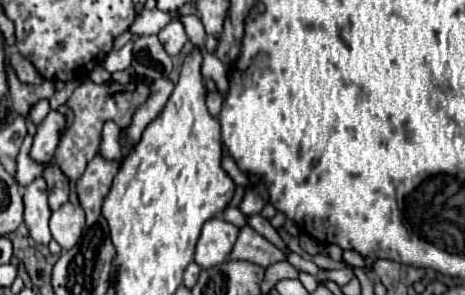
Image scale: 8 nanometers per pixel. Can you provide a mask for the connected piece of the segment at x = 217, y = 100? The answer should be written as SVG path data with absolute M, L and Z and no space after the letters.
M208 92L206 104L208 104L208 110L210 110L212 116L218 116L218 114L220 114L222 102L224 102L224 96L222 96L222 94L218 94L218 92Z

